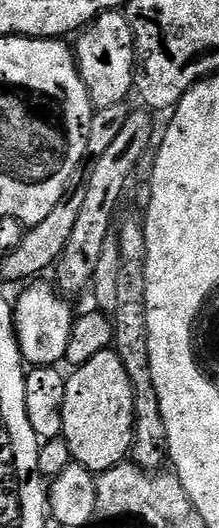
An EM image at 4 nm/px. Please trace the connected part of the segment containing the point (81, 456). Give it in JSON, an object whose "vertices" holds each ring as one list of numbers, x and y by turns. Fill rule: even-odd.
{"vertices":[[108,349,97,353,97,357,85,361,85,365,74,368,66,376,65,405,63,406,62,438,69,445,71,458,89,472,98,473,113,469,132,454,135,442,135,386,121,361,118,351]]}

